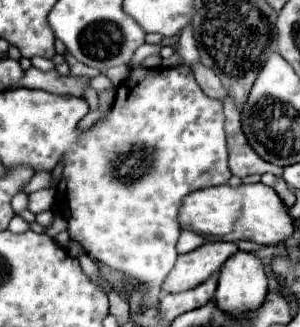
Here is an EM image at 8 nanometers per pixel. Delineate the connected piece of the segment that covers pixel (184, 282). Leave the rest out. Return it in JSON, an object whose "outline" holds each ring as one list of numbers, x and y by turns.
{"outline":[[206,242,188,254,180,254,176,266,164,280,162,290,184,292,198,286,212,272,220,270,222,264,236,252,238,246,234,242]]}

